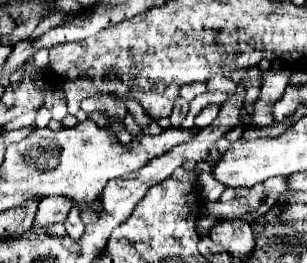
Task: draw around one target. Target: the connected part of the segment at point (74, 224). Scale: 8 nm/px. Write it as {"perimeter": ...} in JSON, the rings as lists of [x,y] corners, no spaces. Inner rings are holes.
{"perimeter":[[[73,208],[69,212],[69,216],[65,220],[65,228],[69,229],[69,236],[74,240],[78,240],[79,235],[83,235],[85,225],[80,218],[79,208]]]}

